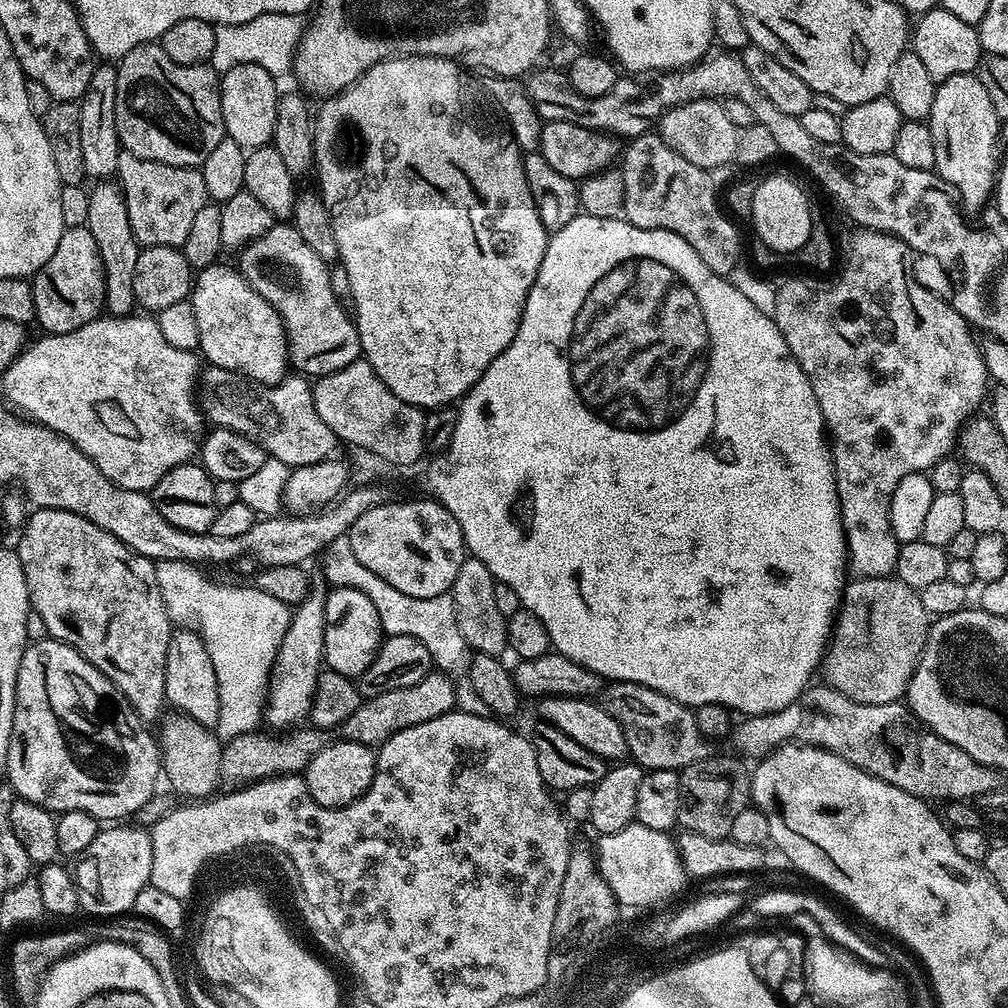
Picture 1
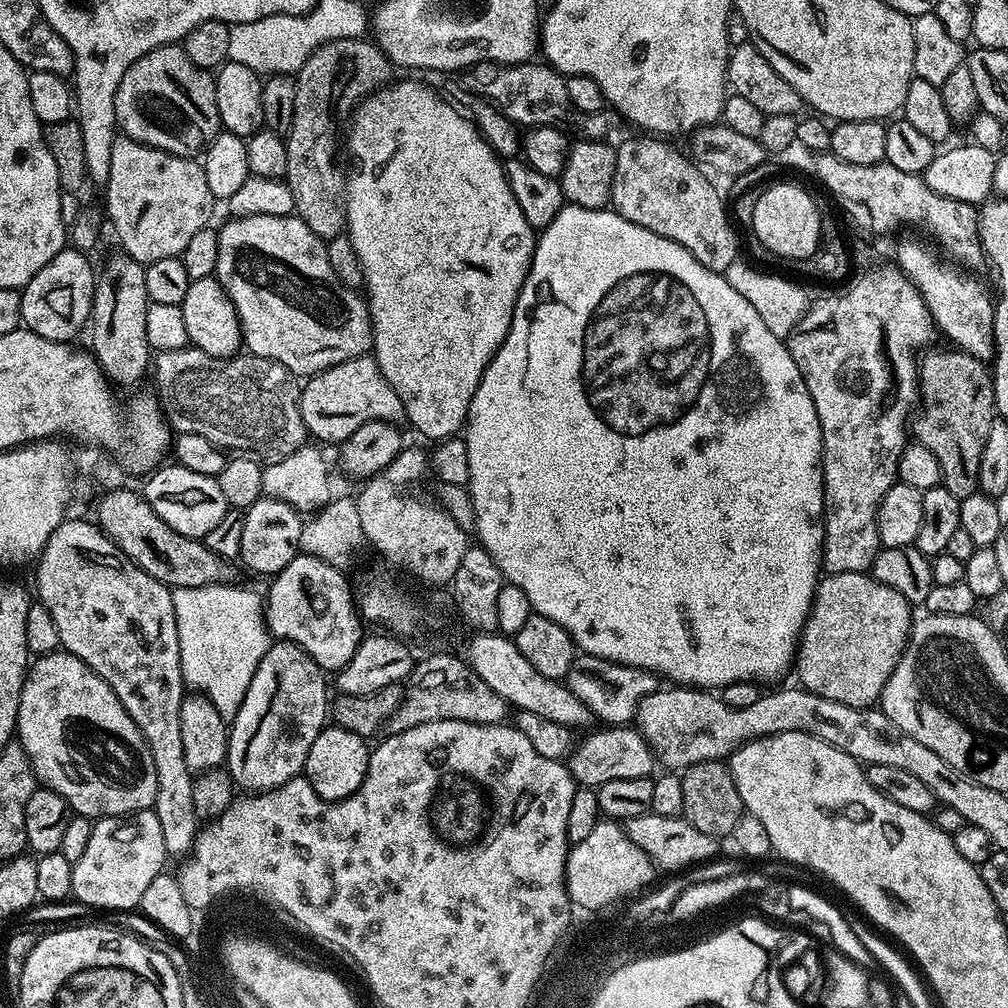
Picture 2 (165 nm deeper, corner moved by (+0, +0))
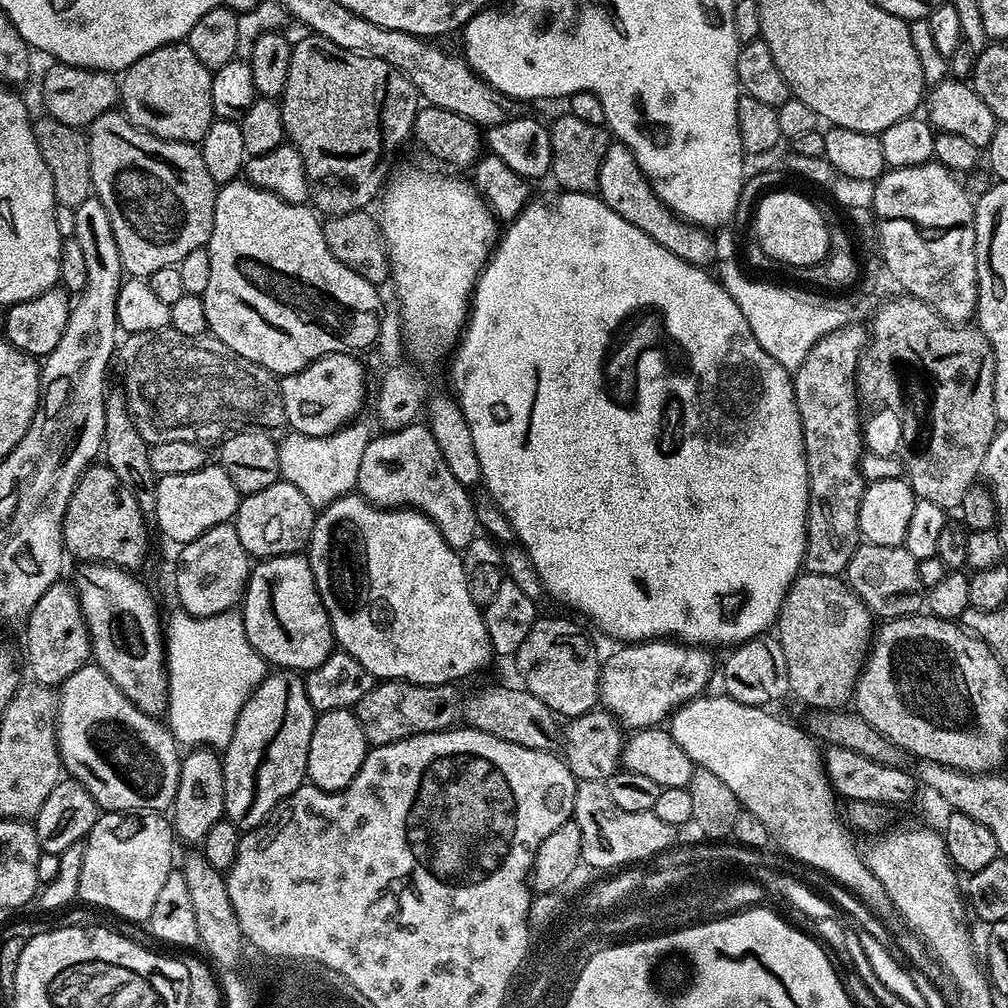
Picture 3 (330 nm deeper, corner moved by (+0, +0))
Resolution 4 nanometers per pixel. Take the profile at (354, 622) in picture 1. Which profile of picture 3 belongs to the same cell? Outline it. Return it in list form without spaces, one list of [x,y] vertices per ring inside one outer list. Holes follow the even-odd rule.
[[[307,555],[270,556],[251,565],[248,573],[248,585],[244,587],[242,615],[246,626],[246,638],[254,650],[269,665],[277,669],[293,669],[300,674],[307,674],[312,669],[322,666],[326,658],[334,651],[334,637],[330,618],[320,601],[320,595],[310,570]]]

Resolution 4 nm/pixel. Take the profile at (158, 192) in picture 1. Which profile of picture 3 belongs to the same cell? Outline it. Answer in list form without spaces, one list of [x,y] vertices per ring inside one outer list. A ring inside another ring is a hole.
[[[120,110],[102,114],[93,124],[88,125],[86,135],[90,150],[92,190],[102,202],[102,206],[106,206],[106,214],[110,214],[110,226],[114,226],[114,242],[118,242],[118,254],[122,254],[122,266],[129,277],[147,278],[154,274],[154,270],[162,270],[162,266],[179,266],[182,258],[186,258],[186,254],[190,254],[190,250],[198,250],[207,245],[214,226],[214,206],[216,205],[218,185],[210,178],[210,173],[206,170],[206,162],[202,162],[202,154],[196,144],[186,144],[182,140],[164,140],[162,137],[146,131],[145,128],[137,128]]]

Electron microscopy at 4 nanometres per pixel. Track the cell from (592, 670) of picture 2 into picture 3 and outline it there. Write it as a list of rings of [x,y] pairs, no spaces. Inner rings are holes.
[[[657,638],[628,642],[603,661],[600,670],[600,704],[625,729],[655,728],[663,725],[676,709],[705,695],[712,676],[712,656],[707,647]]]

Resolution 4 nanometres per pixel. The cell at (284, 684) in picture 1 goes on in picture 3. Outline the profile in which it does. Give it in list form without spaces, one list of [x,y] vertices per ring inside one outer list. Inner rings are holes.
[[[279,669],[265,675],[262,683],[252,692],[251,698],[242,706],[234,734],[228,747],[223,749],[224,785],[226,802],[224,815],[241,833],[249,832],[267,820],[269,814],[290,795],[295,788],[305,783],[308,774],[308,751],[310,734],[314,734],[318,713],[310,706],[303,677],[293,669]]]

